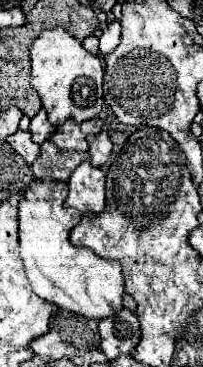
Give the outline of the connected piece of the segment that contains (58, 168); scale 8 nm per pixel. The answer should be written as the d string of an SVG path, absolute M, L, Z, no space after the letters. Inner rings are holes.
M45 142L41 144L41 154L33 164L33 174L35 178L67 182L71 172L87 158L87 152L69 152L57 148L53 142Z

